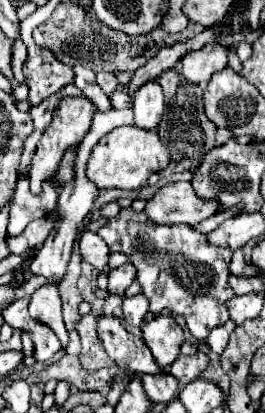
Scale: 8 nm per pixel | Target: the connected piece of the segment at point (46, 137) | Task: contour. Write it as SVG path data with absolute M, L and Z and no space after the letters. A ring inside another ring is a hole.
M68 97L60 103L60 107L54 111L52 123L44 129L44 135L42 135L38 149L36 149L36 155L32 159L32 167L30 167L30 191L32 191L32 195L40 195L44 183L58 187L56 167L60 167L64 153L68 149L76 149L78 143L84 139L84 133L88 133L88 129L92 125L92 115L94 115L94 105L84 97Z

